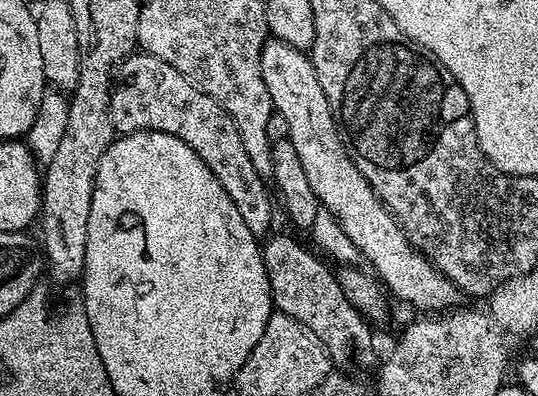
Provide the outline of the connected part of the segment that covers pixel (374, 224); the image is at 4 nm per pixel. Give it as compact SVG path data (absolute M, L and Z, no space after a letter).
M269 39L262 51L262 77L266 79L266 91L270 91L270 99L275 112L285 116L286 124L290 126L288 140L294 143L294 151L298 151L298 159L302 159L302 168L306 170L306 183L310 183L310 191L314 191L321 206L330 215L336 217L342 231L349 236L350 242L357 248L359 256L368 260L371 272L382 282L385 290L397 302L412 305L416 311L428 315L439 315L451 311L461 304L461 290L451 281L440 268L433 265L423 252L415 249L413 238L409 237L401 227L396 216L384 206L384 201L372 189L372 184L358 171L358 167L348 155L348 147L342 130L336 124L336 114L330 107L326 91L322 91L322 83L318 83L318 75L314 71L309 54L303 49L290 47L290 43L282 43Z

